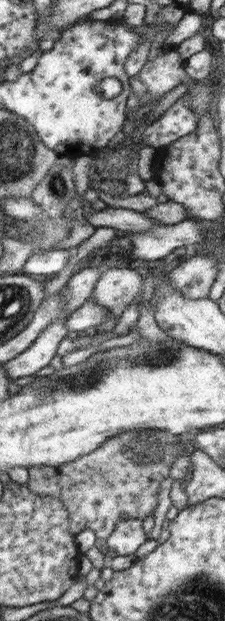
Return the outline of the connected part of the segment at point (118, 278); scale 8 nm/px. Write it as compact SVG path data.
M106 269L94 283L91 299L109 310L109 318L116 318L141 294L142 280L143 277L134 269Z

